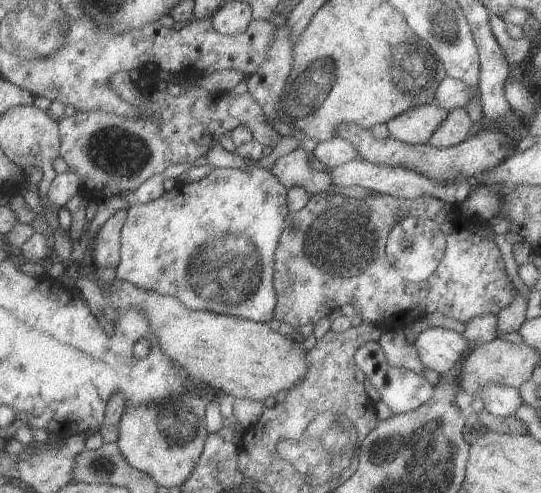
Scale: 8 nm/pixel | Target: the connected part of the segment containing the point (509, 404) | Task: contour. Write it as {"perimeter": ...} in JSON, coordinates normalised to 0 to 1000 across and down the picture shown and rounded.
{"perimeter":[[[900,781],[880,801],[895,817],[895,830],[919,846],[945,846],[969,819],[959,789],[933,781]]]}

